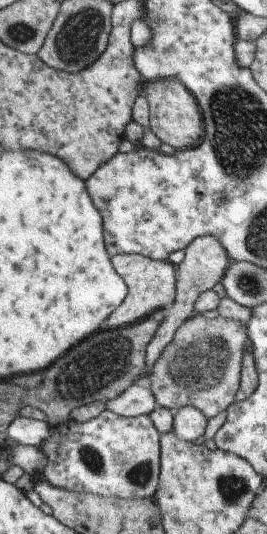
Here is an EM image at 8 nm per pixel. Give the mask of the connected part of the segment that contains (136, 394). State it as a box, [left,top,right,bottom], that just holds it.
[106,383,158,418]

